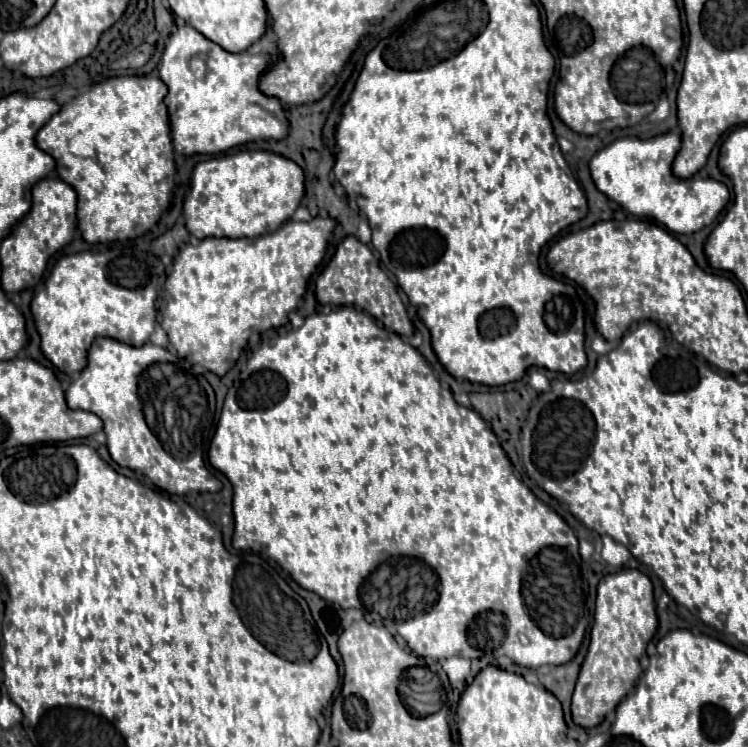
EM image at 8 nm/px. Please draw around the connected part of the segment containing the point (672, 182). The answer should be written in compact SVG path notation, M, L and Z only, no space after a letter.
M661 133L651 139L641 139L641 137L621 137L615 139L611 145L603 147L599 153L593 155L593 181L599 191L603 191L607 197L623 205L629 213L645 219L653 219L665 229L673 233L695 233L707 225L711 225L717 215L723 211L723 207L729 203L729 189L725 183L715 181L711 177L701 177L695 175L691 179L679 179L673 175L671 163L673 163L673 153L679 151L681 145L681 135L679 133Z

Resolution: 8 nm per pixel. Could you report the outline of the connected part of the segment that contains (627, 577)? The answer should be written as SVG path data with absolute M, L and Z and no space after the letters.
M623 569L605 575L597 589L595 623L591 629L591 643L581 665L577 687L573 693L571 713L581 727L597 727L607 713L615 711L619 701L635 687L641 675L639 659L647 643L657 631L657 613L653 599L653 583L637 569Z

